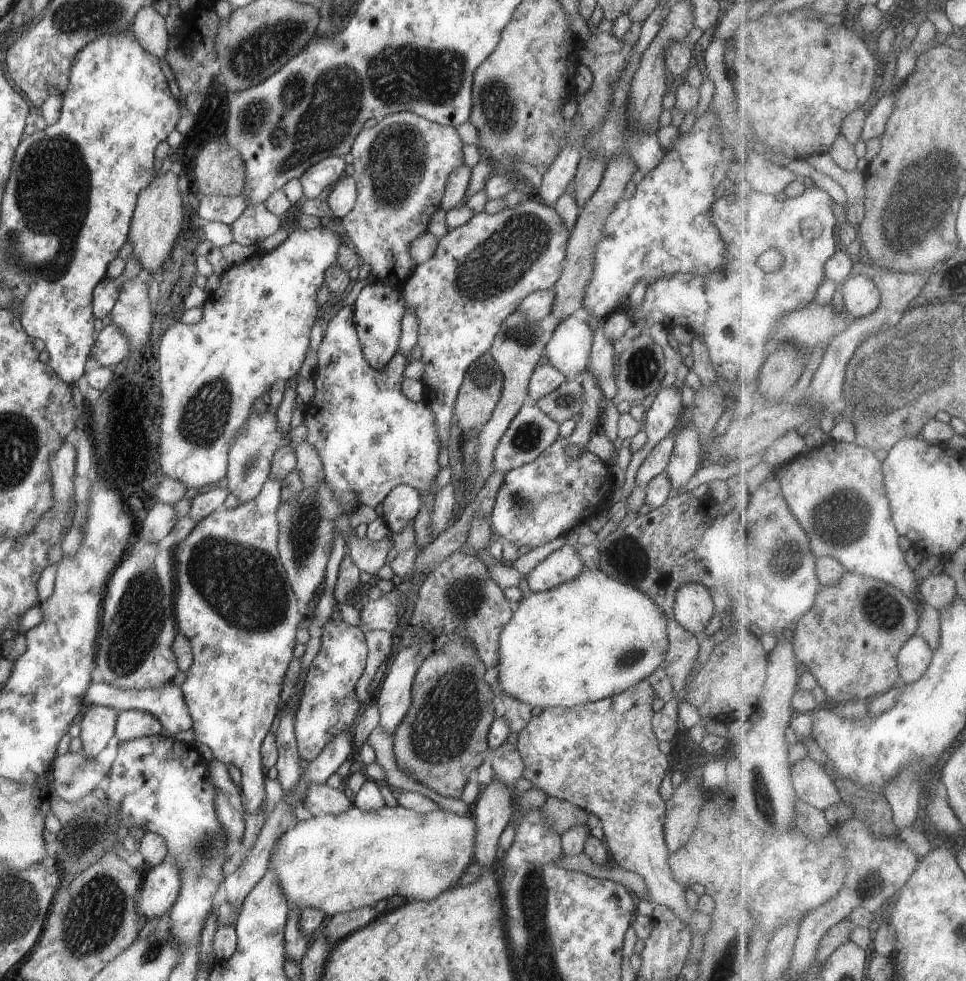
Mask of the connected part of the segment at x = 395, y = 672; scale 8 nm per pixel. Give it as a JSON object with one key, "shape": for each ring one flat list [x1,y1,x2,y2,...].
{"shape":[[404,645,374,694,374,704,380,713,380,725,391,735,409,711,413,680,422,661,423,656,419,655,416,645]]}

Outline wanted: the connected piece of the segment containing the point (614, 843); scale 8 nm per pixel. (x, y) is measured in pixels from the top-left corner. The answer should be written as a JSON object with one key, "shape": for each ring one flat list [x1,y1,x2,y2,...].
{"shape":[[642,680,610,698,591,703,582,703,573,707,554,707,544,709,533,716,519,732,515,747,521,754,524,770,523,777,532,782,535,789,544,791,548,797,559,801,568,801,598,817,600,828,604,831,605,845,611,864,625,868,642,876,647,884,647,900,672,909,692,930,704,936,711,927,710,910,702,907,690,914,686,903,686,889,671,873,668,858,669,848,664,836,666,801,662,799,658,788,668,772,668,758,658,747,659,740,653,731,652,702,655,692,652,685]]}

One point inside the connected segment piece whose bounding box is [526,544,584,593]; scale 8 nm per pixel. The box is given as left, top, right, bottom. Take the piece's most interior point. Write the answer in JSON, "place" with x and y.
{"place":[564,564]}

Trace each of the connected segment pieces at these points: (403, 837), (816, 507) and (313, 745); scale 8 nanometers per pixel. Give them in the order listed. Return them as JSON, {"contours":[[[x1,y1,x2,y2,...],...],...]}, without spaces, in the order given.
{"contours":[[[397,805,394,807,384,806,378,810,363,811,356,806,350,806,342,813,337,815,320,815,308,820,297,821,294,828,287,829,285,833,277,840,274,846,275,856,273,857,273,867,275,868,275,879,279,886,279,891,283,894,284,900,292,909,302,909,312,907,323,912,325,917,334,916,348,911,358,910,364,907,373,907,380,902,386,900,390,896,404,896,409,900,416,901,433,901,439,897,442,892,460,886,459,880,463,872,467,869,469,864,475,860,475,842,477,835,477,826,475,818,471,814,458,815,456,813,447,811,445,809,438,809,429,813,417,813,415,810,407,809,406,807]],[[834,441,771,473,782,481,793,513,810,535,819,559,837,558,848,571,889,582,917,600,921,584,900,546,902,534,892,518,885,461,871,448]],[[330,619,323,625,321,647,309,666,295,713,294,728,300,758,313,761,338,734,350,728,362,710,355,695,357,680,367,665,369,648,365,632,342,619]]]}

